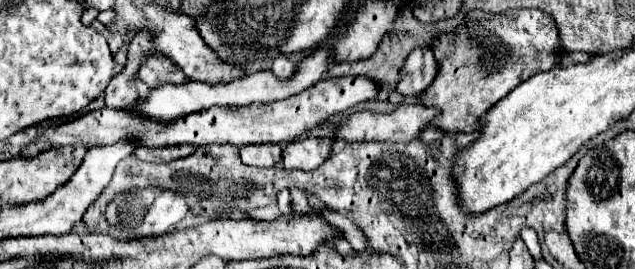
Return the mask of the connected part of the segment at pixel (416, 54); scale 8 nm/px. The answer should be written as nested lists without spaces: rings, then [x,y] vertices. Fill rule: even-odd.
[[[415,47],[411,55],[407,55],[399,73],[401,79],[397,81],[397,91],[401,95],[417,97],[425,91],[437,75],[437,61],[433,59],[431,47]]]

